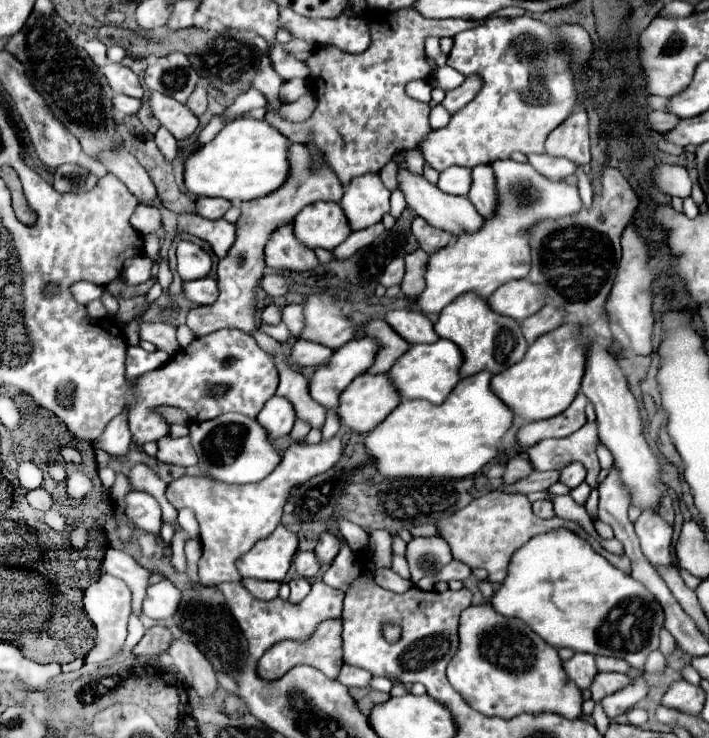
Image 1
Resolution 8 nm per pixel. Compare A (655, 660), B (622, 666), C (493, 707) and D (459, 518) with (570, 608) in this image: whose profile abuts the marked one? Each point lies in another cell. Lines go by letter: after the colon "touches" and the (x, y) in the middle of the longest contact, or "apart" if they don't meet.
A: touches (647, 658)
B: touches (616, 657)
C: touches (525, 623)
D: touches (579, 537)

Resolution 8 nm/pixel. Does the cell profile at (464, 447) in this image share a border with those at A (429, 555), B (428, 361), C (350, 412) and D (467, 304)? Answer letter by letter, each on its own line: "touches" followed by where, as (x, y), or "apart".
A: apart
B: touches (430, 401)
C: touches (386, 417)
D: touches (478, 373)

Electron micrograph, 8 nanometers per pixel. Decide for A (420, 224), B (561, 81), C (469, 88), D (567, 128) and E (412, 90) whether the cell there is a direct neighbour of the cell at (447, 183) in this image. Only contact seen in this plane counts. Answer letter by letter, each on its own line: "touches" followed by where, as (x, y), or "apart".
A: apart
B: touches (455, 165)
C: apart
D: apart
E: apart

